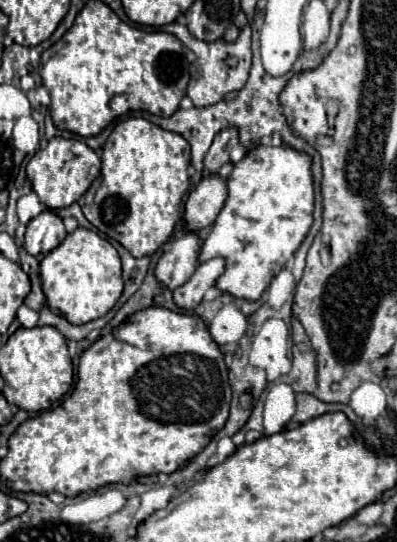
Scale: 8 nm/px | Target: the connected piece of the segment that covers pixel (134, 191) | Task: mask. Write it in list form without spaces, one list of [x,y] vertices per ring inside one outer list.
[[[145,118],[121,120],[103,144],[101,176],[85,192],[83,214],[105,236],[117,240],[131,256],[151,256],[181,220],[183,194],[189,190],[189,142]]]

